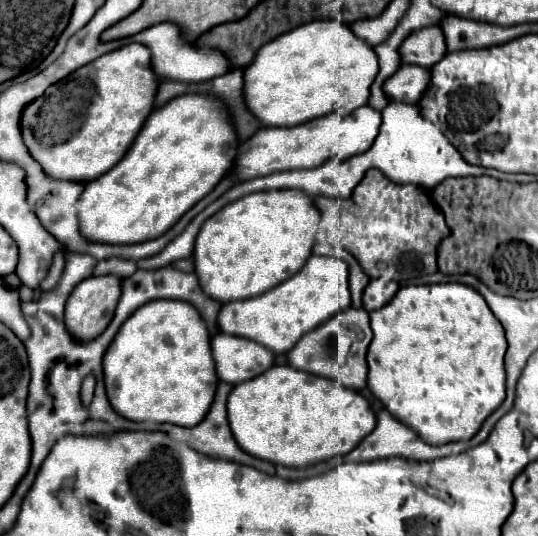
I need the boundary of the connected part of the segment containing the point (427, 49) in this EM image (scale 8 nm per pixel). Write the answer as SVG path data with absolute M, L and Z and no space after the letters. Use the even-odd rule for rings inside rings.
M438 25L414 31L400 47L402 63L432 67L446 55L446 37Z

